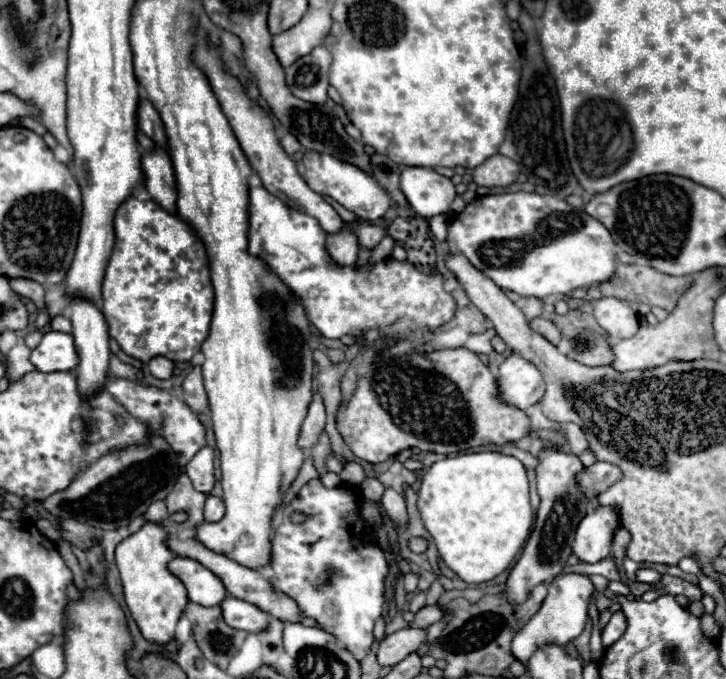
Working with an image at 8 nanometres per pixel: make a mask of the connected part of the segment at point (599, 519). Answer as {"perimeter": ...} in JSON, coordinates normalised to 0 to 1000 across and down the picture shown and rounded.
{"perimeter":[[[826,745],[818,757],[804,760],[796,772],[788,816],[799,828],[824,828],[840,819],[843,784],[851,775],[851,751],[843,745]]]}

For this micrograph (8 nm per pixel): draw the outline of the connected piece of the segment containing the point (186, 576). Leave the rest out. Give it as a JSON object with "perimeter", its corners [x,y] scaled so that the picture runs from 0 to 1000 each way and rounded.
{"perimeter":[[[240,819],[231,828],[231,839],[256,863],[259,881],[278,892],[298,892],[311,881],[303,851],[298,851],[287,837],[275,834],[270,825]]]}

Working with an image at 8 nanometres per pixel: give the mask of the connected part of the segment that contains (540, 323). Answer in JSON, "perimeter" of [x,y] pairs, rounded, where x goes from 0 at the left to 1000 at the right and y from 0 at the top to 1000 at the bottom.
{"perimeter":[[[736,468],[730,471],[730,483],[738,486],[744,495],[749,495],[755,504],[760,504],[763,510],[769,510],[769,504],[774,501],[771,486],[763,480],[763,474],[758,474],[755,468]]]}

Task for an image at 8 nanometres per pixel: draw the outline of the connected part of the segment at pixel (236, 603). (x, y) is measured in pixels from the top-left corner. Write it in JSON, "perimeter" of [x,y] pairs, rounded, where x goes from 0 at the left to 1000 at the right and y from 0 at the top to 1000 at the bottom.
{"perimeter":[[[314,878],[303,892],[306,892],[306,904],[309,904],[309,913],[314,916],[314,922],[336,928],[336,931],[369,928],[372,910],[355,892],[347,892],[344,887],[336,887],[336,884],[328,884],[320,878]]]}

